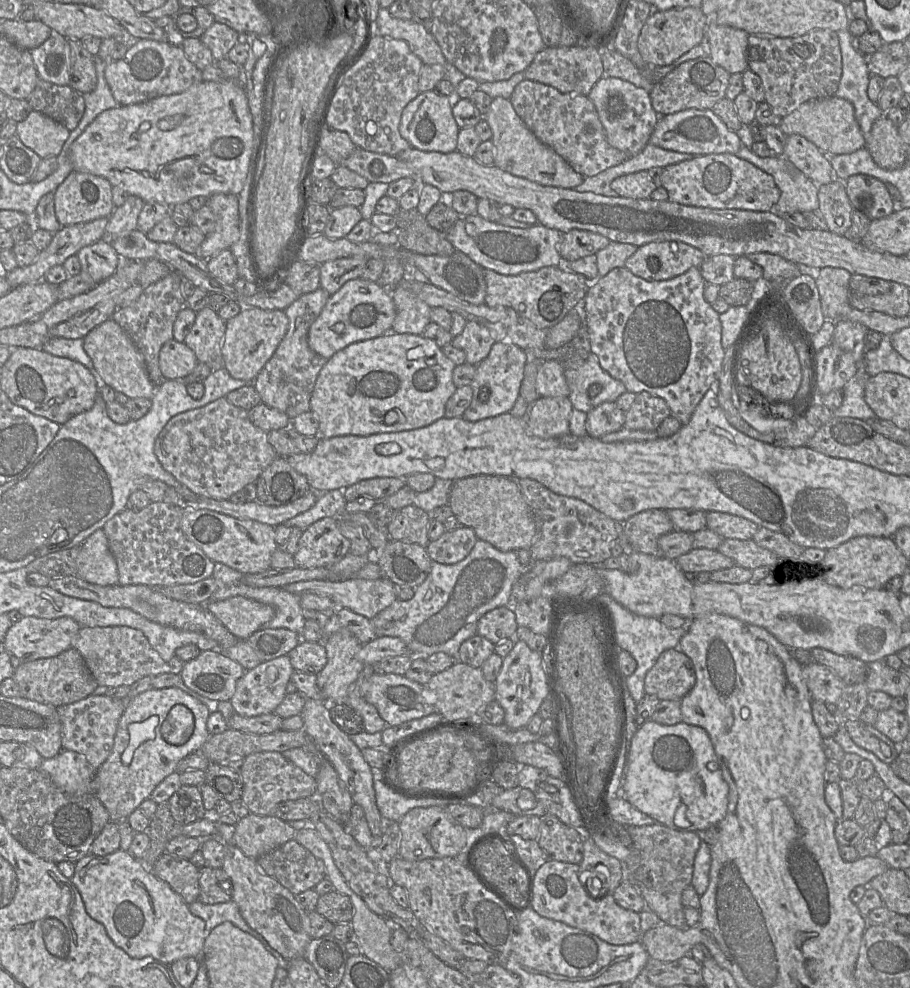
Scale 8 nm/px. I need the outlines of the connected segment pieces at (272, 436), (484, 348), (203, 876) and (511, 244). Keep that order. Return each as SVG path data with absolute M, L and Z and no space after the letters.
M292 426L267 433L269 443L277 456L281 457L311 453L320 441L318 434L316 436L304 436Z
M467 321L463 331L451 341L454 347L465 352L466 363L474 366L488 356L494 343L489 329L474 321Z
M200 868L200 899L204 904L225 903L232 900L233 884L222 868Z
M475 213L460 217L445 234L456 250L467 255L483 269L499 274L517 275L563 264L558 252L562 233L540 224L532 225L528 229L513 228L488 221Z

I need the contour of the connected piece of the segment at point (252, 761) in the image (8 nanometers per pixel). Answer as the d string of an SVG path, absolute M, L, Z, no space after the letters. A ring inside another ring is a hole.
M257 752L246 756L240 775L243 779L242 801L255 815L273 816L275 808L282 802L317 797L315 778L286 759L281 752Z

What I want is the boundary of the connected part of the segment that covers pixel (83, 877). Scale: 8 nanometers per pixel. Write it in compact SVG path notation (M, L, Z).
M118 849L105 856L88 854L75 864L71 881L78 889L90 917L101 923L112 942L130 957L152 957L170 965L185 957L201 956L205 942L205 921L193 915L189 904L129 851Z

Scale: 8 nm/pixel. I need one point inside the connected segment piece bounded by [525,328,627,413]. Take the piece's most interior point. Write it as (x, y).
(582, 369)

